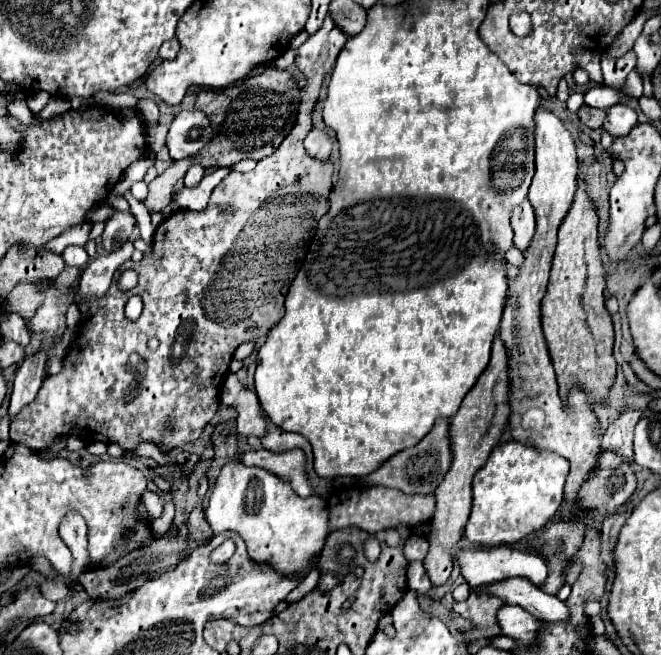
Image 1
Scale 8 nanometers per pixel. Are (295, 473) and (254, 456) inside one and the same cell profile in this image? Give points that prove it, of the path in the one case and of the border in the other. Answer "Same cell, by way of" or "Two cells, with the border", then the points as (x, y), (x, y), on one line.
Same cell, by way of (262, 463)

